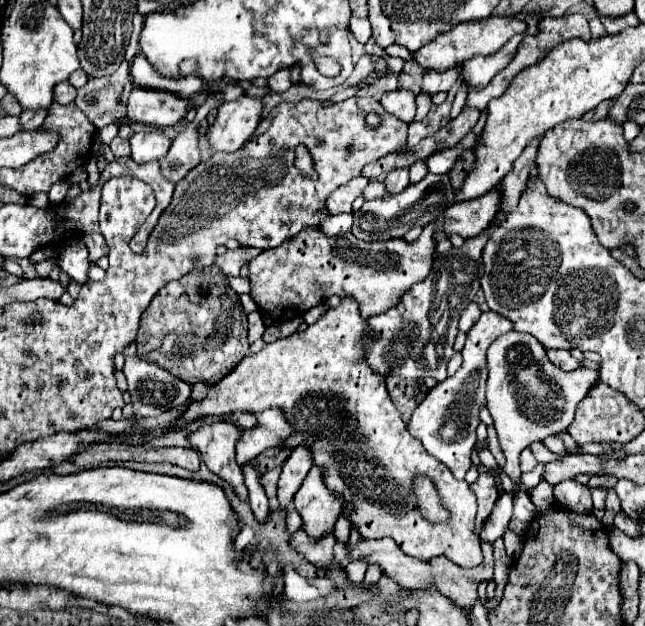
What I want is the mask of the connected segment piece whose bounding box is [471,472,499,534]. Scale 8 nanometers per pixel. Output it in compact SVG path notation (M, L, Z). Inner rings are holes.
M481 472L477 482L471 484L471 492L477 496L479 502L479 514L475 518L475 534L481 532L485 518L491 514L497 498L499 498L499 490L497 490L497 474L493 472Z

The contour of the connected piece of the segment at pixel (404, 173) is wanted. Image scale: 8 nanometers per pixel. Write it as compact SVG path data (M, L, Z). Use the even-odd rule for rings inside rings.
M397 168L385 176L385 186L389 192L401 192L409 184L409 168Z

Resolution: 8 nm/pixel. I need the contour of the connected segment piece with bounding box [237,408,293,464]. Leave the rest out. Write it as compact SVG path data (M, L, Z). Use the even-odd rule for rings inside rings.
M267 408L257 416L257 426L245 430L241 440L237 442L237 462L245 464L245 460L257 458L265 448L283 444L289 436L293 436L293 426L285 420L281 408Z

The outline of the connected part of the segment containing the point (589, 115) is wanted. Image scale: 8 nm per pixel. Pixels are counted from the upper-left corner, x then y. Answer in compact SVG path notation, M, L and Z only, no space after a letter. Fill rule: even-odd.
M605 100L605 102L601 102L597 108L585 112L585 114L581 116L581 120L601 120L601 118L607 116L607 110L609 110L609 100Z

